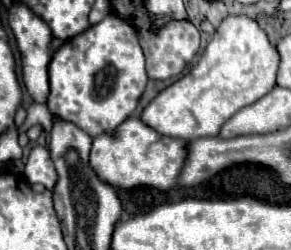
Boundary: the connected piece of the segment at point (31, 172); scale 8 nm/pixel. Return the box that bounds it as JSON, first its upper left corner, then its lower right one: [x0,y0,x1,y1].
[24,148,56,190]

